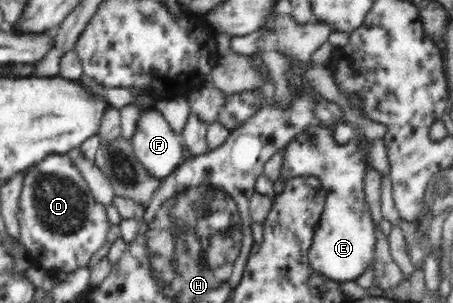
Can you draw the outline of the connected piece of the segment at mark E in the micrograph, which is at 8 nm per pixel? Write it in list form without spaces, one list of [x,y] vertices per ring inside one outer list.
[[[315,122],[306,126],[303,132],[297,133],[297,136],[284,147],[280,179],[289,180],[295,176],[316,176],[320,179],[326,190],[326,204],[308,251],[308,262],[310,268],[318,275],[345,282],[345,280],[359,278],[370,268],[376,248],[376,227],[365,196],[365,181],[363,181],[365,180],[365,158],[359,150],[359,142],[352,139],[346,144],[339,144],[335,141],[333,132],[321,123]]]

